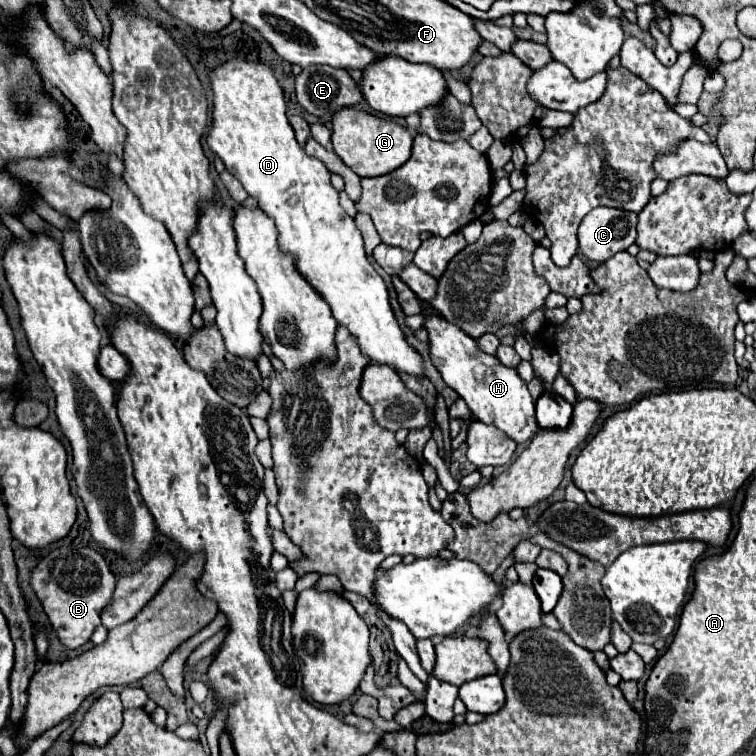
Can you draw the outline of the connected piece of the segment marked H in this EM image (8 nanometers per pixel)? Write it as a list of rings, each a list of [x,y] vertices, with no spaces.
[[[421,300],[421,308],[429,312],[423,322],[423,328],[429,334],[429,356],[445,384],[465,400],[465,404],[479,422],[495,424],[517,444],[531,440],[539,430],[535,420],[535,406],[527,384],[519,378],[517,370],[503,366],[495,356],[479,350],[477,342],[471,336],[467,336],[461,328],[437,314],[429,302]]]

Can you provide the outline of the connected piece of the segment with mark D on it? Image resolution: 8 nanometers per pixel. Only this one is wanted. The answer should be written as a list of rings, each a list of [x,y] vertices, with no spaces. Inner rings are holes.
[[[229,60],[219,64],[209,74],[213,90],[213,124],[207,134],[209,148],[223,160],[225,168],[243,184],[249,196],[257,198],[259,208],[275,220],[279,230],[279,246],[283,252],[289,252],[297,258],[299,272],[313,284],[313,288],[323,296],[331,306],[335,320],[341,326],[347,326],[351,334],[359,340],[361,352],[373,362],[389,364],[395,370],[407,372],[411,376],[423,374],[421,356],[405,342],[403,332],[391,312],[389,294],[383,278],[369,264],[363,248],[361,232],[357,230],[353,218],[349,218],[339,206],[339,192],[329,182],[329,170],[325,164],[307,156],[305,150],[297,144],[293,128],[285,114],[283,90],[267,64],[249,62],[249,60]]]

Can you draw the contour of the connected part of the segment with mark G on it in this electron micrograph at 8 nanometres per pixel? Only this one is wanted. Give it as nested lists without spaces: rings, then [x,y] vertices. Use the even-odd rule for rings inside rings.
[[[345,108],[333,114],[333,150],[335,154],[361,178],[373,178],[393,172],[397,166],[403,166],[411,156],[413,136],[407,128],[389,118],[379,118],[355,108]]]

